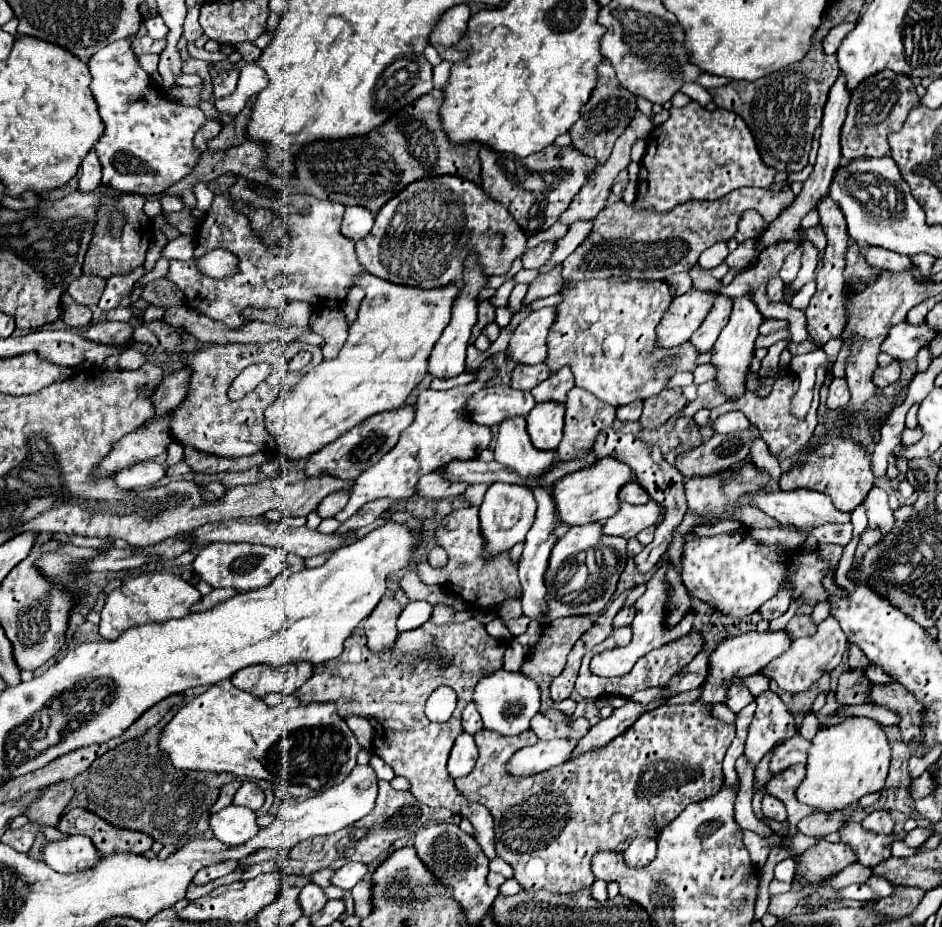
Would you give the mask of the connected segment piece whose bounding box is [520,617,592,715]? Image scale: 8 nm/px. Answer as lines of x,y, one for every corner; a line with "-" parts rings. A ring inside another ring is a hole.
564,617
564,619
556,619
548,629
544,629
538,645
534,647
534,651
528,655
526,663
522,665
520,673
530,677
532,681
536,681
536,685
540,685
540,691
542,691
542,707
540,711
548,709
548,707
554,707
554,709
560,709
568,715
574,713
576,705
558,705
558,703
552,703
550,699
550,693
548,693
548,687
550,687
550,681
562,673
564,665
566,665
566,657
568,657
568,651
574,647
574,643
582,637
582,633
586,633
588,629
592,627
592,619
590,617

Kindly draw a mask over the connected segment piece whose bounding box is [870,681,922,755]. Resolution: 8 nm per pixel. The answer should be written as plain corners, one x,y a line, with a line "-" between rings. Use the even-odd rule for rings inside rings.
874,683
870,689
870,699
874,705
882,705
894,711
900,717
898,729
904,743
910,743
912,737
918,739
916,753
922,755
922,735
920,735
920,711
922,705
914,695
898,683

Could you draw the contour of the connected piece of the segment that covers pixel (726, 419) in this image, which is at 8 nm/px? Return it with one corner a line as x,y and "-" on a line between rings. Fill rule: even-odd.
730,411
726,415
720,415
714,423
716,433
738,433
746,429
754,429
754,425
748,421
748,417
740,411

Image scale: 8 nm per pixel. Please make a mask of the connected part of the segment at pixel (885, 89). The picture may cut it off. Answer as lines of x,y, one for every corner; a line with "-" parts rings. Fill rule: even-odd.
876,73
874,77
868,77
868,81
862,81
858,89
854,89
850,105
848,105
848,117
842,127
842,157
844,159
856,159
862,155
868,157
882,157
888,153
888,135
902,129
908,113
920,105
920,97
914,89
914,83
910,77
900,73

